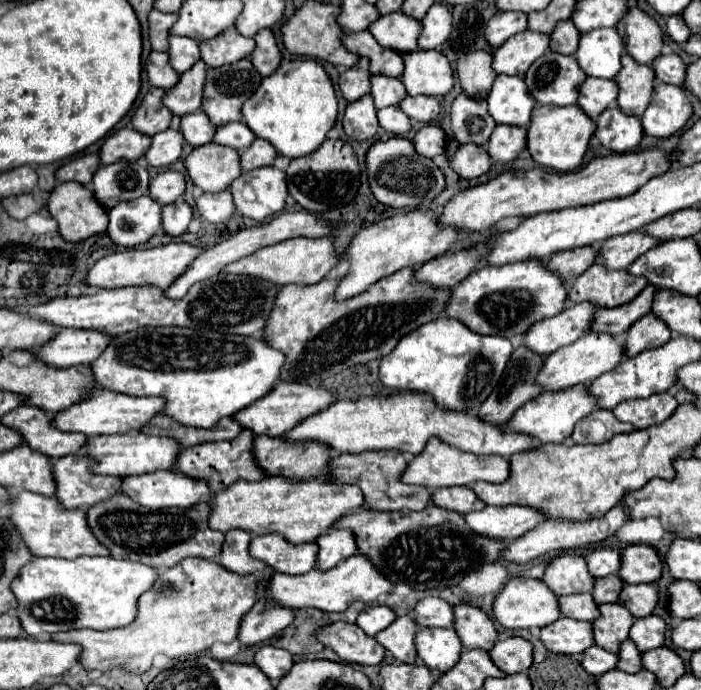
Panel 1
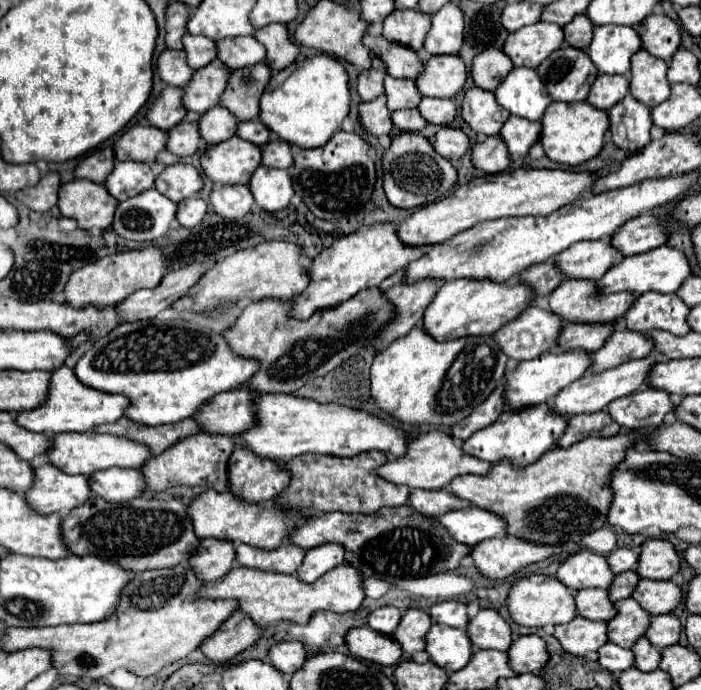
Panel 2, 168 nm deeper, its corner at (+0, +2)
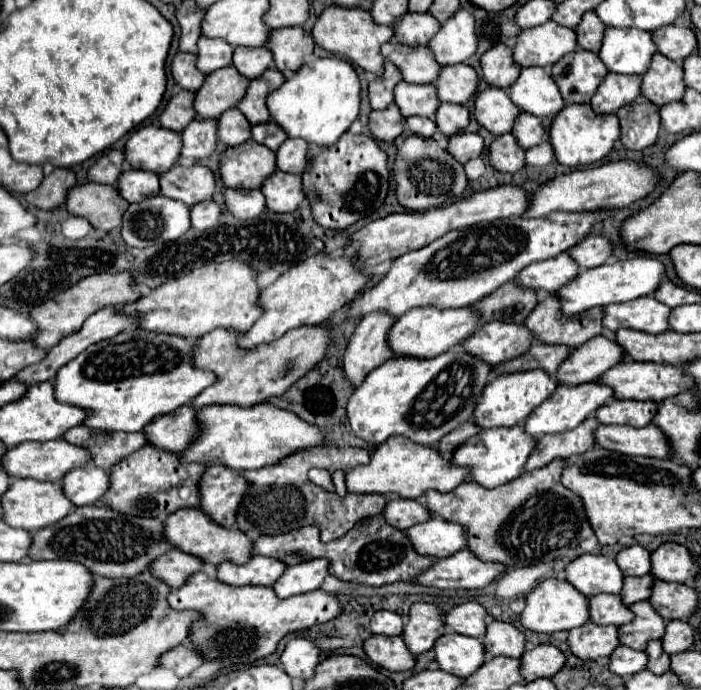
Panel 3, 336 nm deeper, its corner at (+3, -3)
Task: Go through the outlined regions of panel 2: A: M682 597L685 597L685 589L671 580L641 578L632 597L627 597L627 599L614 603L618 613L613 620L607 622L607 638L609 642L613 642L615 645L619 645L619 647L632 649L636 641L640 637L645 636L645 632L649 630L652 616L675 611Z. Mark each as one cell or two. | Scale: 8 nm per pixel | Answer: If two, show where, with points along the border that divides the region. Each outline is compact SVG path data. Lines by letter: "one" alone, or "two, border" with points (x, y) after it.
A: two, border (632, 595), (642, 606), (652, 615)

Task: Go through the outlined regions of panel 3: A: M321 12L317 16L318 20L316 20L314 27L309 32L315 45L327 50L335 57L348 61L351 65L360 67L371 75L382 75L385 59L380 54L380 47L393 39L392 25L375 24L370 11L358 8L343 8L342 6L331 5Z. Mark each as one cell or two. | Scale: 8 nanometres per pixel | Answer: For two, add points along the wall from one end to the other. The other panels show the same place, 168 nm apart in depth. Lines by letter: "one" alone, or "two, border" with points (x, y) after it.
A: one

